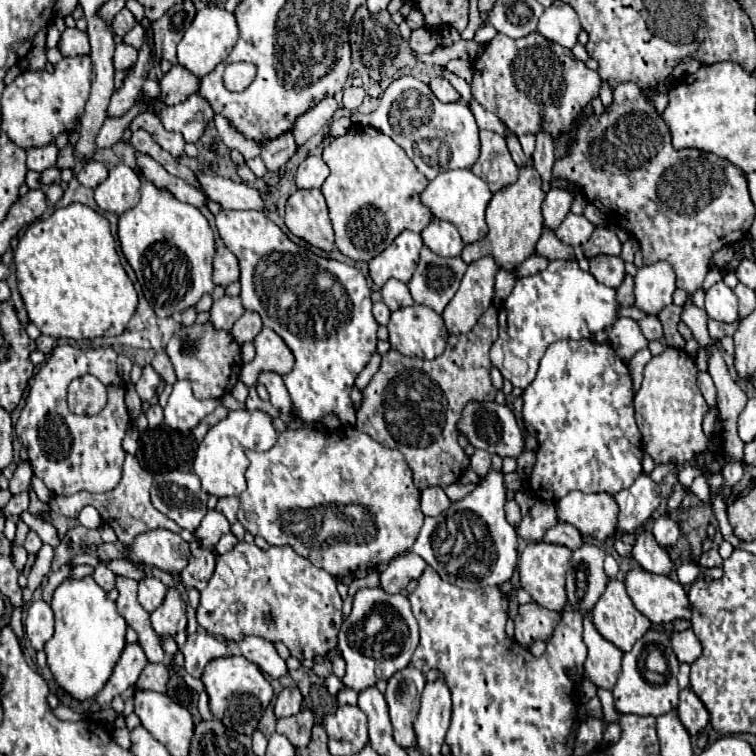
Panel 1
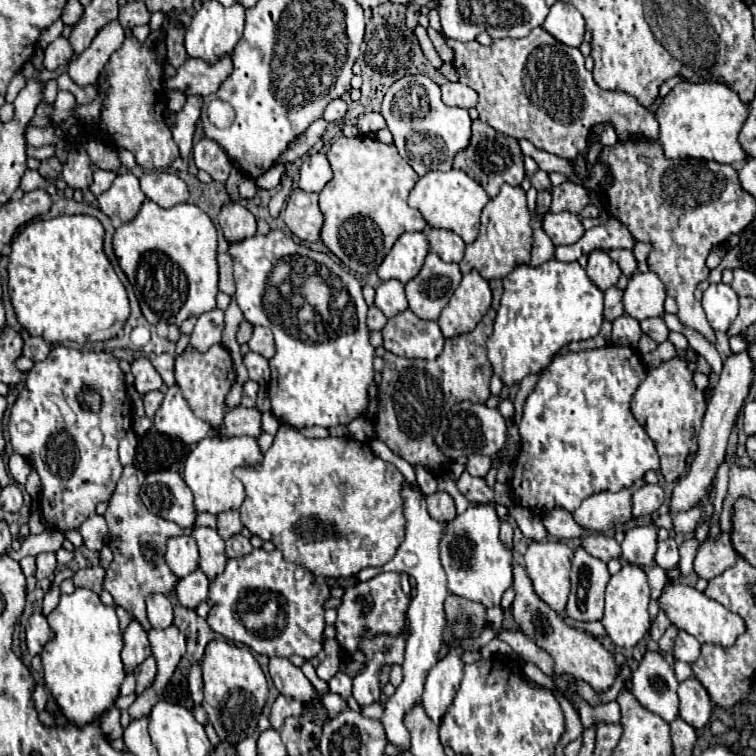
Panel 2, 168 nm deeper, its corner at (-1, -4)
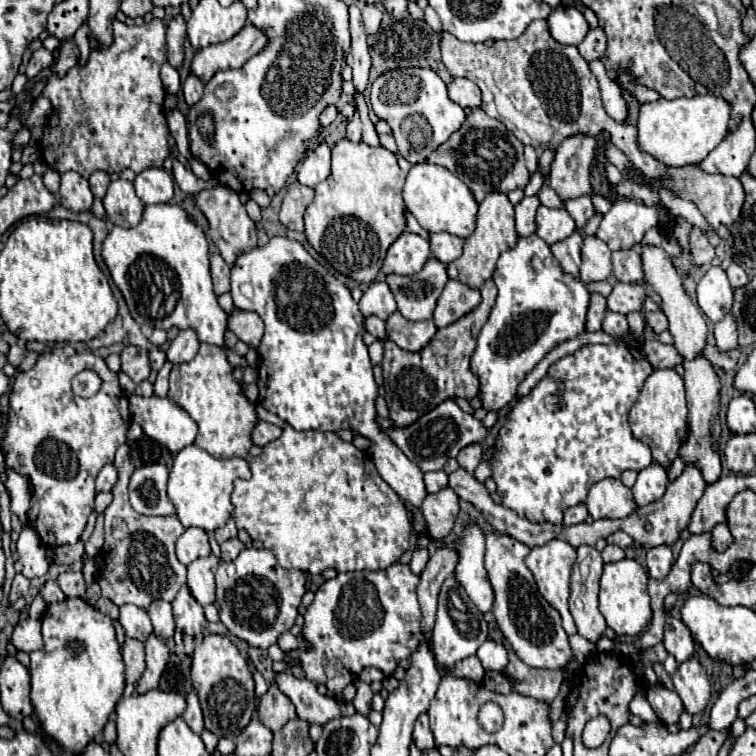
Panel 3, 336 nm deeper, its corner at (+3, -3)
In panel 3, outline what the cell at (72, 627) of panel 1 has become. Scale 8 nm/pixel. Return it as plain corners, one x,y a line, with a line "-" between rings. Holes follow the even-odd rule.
82,598
50,604
42,616
44,648
30,654
30,700
46,730
66,752
78,754
102,732
124,692
124,662
112,620

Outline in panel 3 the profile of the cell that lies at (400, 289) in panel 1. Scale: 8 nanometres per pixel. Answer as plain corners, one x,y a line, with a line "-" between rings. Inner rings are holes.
372,282
366,288
366,292
362,294
358,306
366,318
378,316
378,318
386,320
392,312
396,312
396,302
394,302
394,296
386,282

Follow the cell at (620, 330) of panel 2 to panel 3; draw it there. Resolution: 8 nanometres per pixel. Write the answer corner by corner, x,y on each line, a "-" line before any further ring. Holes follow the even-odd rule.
608,312
608,314
604,316
602,330
608,332
610,336
624,336
624,334
628,334
626,316
624,316
624,314
616,314
616,312

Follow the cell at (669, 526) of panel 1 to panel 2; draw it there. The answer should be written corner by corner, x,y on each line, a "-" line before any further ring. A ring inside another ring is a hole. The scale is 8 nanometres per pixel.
668,537
664,541
658,543
658,551
656,551
656,565
660,565
662,569
672,569
676,567
680,561
680,555
678,555
678,545
674,541
674,537

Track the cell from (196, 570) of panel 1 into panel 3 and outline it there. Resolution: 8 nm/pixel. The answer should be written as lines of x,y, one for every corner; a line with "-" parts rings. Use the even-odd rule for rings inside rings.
186,586
180,588
176,600
172,602
174,606
174,620
176,620
176,628
184,634
184,636
200,636
206,630
206,616
204,616
204,608
194,600
194,596
188,592

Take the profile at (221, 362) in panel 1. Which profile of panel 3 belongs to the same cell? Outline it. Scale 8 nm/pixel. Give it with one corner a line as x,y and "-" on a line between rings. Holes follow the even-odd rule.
200,342
198,354
184,364
172,366
168,398
174,400
190,418
198,424
198,436
194,444
214,458
248,458
250,452
250,430
258,422
256,404
242,394
242,384
236,382
232,366
226,358
224,346
210,346

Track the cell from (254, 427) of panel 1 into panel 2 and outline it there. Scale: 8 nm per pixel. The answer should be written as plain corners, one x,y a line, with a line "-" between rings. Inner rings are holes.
206,437
202,439
194,451
186,459
184,481
194,493
194,507
198,513
222,513
228,509
238,509
244,501
244,487
238,479
234,479
234,469
244,463
258,465
262,461
262,451
254,437

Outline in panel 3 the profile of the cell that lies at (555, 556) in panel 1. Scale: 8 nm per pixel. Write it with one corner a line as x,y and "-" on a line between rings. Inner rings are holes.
550,540
540,548
532,548
530,556
526,558
526,564
536,578
540,594
560,612
564,630
568,634
576,634
574,620
568,612
568,580
574,562
576,550
566,540

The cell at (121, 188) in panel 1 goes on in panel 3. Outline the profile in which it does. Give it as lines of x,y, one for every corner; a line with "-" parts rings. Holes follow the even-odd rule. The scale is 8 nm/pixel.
116,180
110,184
106,198
102,200
108,220
114,226
136,226
142,220
142,212
144,212
144,204
140,202
140,198
134,192
134,184
128,180

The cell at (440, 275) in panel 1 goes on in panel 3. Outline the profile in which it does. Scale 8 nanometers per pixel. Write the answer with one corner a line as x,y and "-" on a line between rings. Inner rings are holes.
430,258
424,268
412,276
388,274
386,284
396,298
398,312
410,320
430,320
436,300
448,282
446,266

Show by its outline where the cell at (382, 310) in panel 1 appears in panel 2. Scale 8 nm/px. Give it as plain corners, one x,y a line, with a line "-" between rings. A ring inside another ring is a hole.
372,305
368,311
368,327
372,331
380,331
384,325
386,325
386,315
382,315
382,311
378,311
378,307

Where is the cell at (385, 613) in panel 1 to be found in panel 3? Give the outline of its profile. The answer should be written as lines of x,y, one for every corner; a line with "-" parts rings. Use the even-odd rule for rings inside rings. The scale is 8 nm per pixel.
356,680
354,684
356,684
358,692
356,692
356,698
354,698
352,704
354,704
354,708
356,708
358,714
368,716
368,712
372,710
372,690
370,690
368,684
364,684
364,682
360,682
360,680

